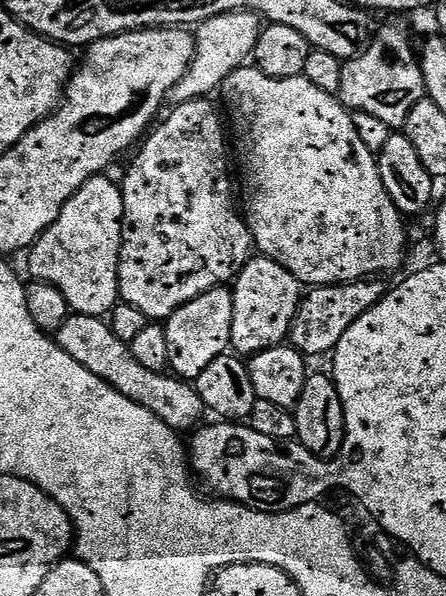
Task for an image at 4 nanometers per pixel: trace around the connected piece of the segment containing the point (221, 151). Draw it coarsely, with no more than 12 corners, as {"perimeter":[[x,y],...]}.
{"perimeter":[[175,105],[122,187],[120,300],[149,321],[254,252],[226,120]]}

